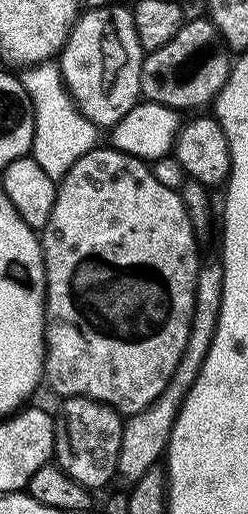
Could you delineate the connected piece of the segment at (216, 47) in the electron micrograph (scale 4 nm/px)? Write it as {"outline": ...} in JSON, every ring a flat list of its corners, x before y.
{"outline":[[208,18,185,22,163,49,150,51,142,58,141,94,148,102,178,109,212,104,229,79,231,59,228,57]]}

